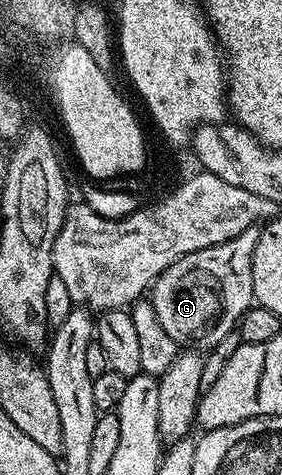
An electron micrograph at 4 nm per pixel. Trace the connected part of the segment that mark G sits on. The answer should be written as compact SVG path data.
M254 224L228 243L220 243L216 247L204 247L200 251L192 251L188 255L177 257L154 280L152 300L156 307L156 315L160 319L160 324L164 326L164 331L168 331L172 339L176 339L178 346L208 351L216 347L216 343L220 343L224 335L237 330L242 316L255 304L252 291L252 255L256 251L256 243L261 234L261 228Z

